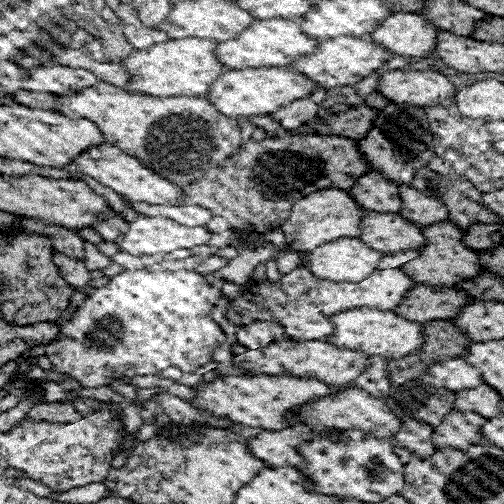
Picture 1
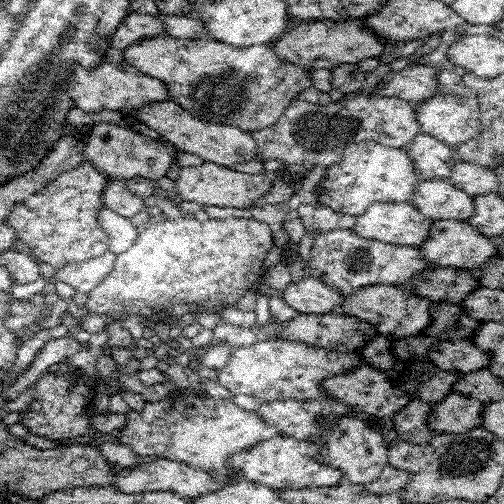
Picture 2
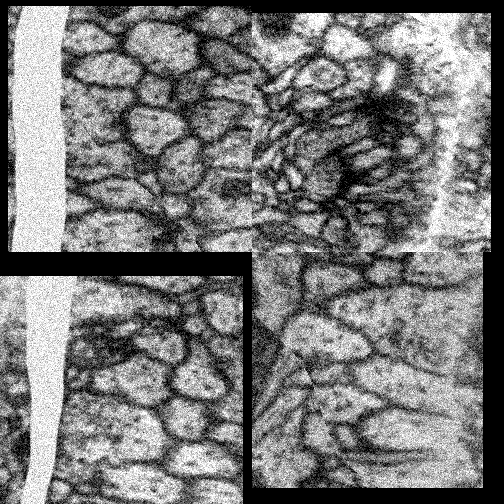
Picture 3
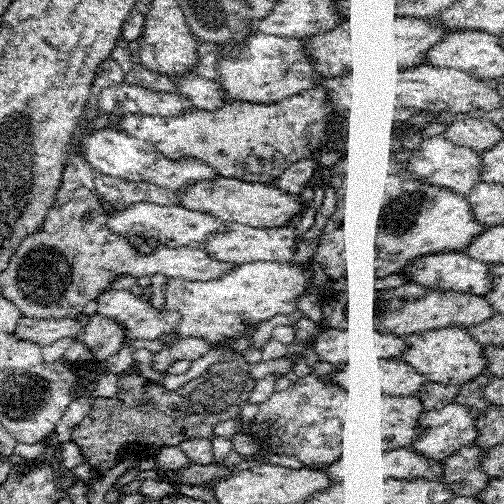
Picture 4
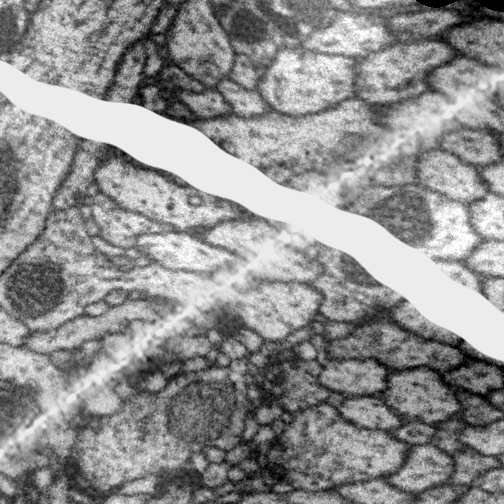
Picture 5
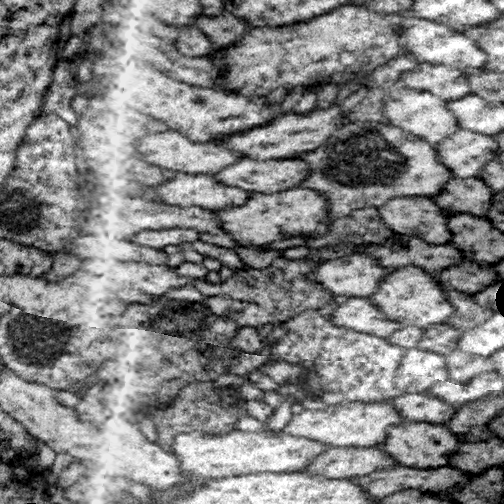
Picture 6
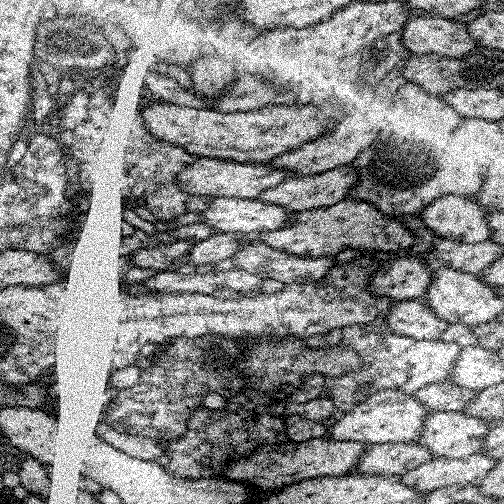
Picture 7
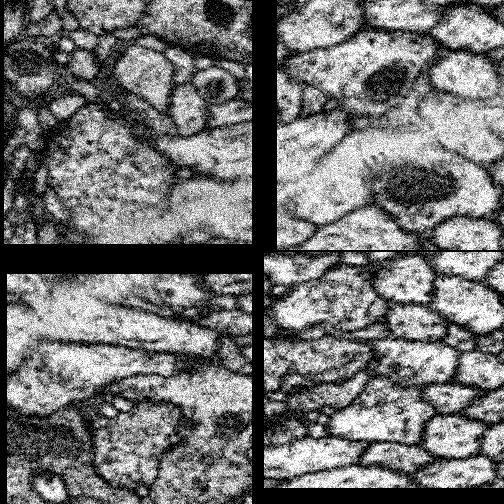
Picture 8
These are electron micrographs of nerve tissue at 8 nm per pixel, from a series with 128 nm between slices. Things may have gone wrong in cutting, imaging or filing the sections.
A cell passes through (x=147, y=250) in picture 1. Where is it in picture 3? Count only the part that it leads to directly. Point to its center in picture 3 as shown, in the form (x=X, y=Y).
(x=395, y=429)

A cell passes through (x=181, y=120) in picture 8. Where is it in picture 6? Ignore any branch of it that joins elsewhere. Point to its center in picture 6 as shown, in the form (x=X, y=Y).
(x=192, y=41)

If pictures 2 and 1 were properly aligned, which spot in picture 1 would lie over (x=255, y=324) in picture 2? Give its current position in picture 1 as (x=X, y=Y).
(x=267, y=359)

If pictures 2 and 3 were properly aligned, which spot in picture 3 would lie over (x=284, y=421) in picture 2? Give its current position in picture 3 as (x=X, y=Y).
(x=72, y=193)

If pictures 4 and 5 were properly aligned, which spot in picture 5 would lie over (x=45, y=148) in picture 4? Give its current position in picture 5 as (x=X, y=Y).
(x=45, y=163)

